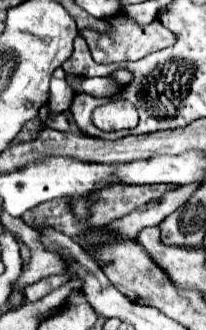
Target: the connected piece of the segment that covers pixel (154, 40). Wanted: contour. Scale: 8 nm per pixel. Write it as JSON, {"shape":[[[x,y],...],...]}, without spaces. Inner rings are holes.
{"shape":[[[110,17],[108,23],[112,25],[112,33],[110,35],[100,35],[96,31],[82,31],[82,37],[86,39],[88,47],[90,47],[90,53],[92,53],[92,59],[96,63],[120,63],[120,61],[138,61],[142,57],[146,57],[148,53],[152,51],[158,51],[158,49],[164,49],[164,47],[170,47],[176,43],[176,35],[166,29],[160,21],[154,21],[150,23],[148,27],[136,27],[134,21],[128,21],[124,17]]]}

